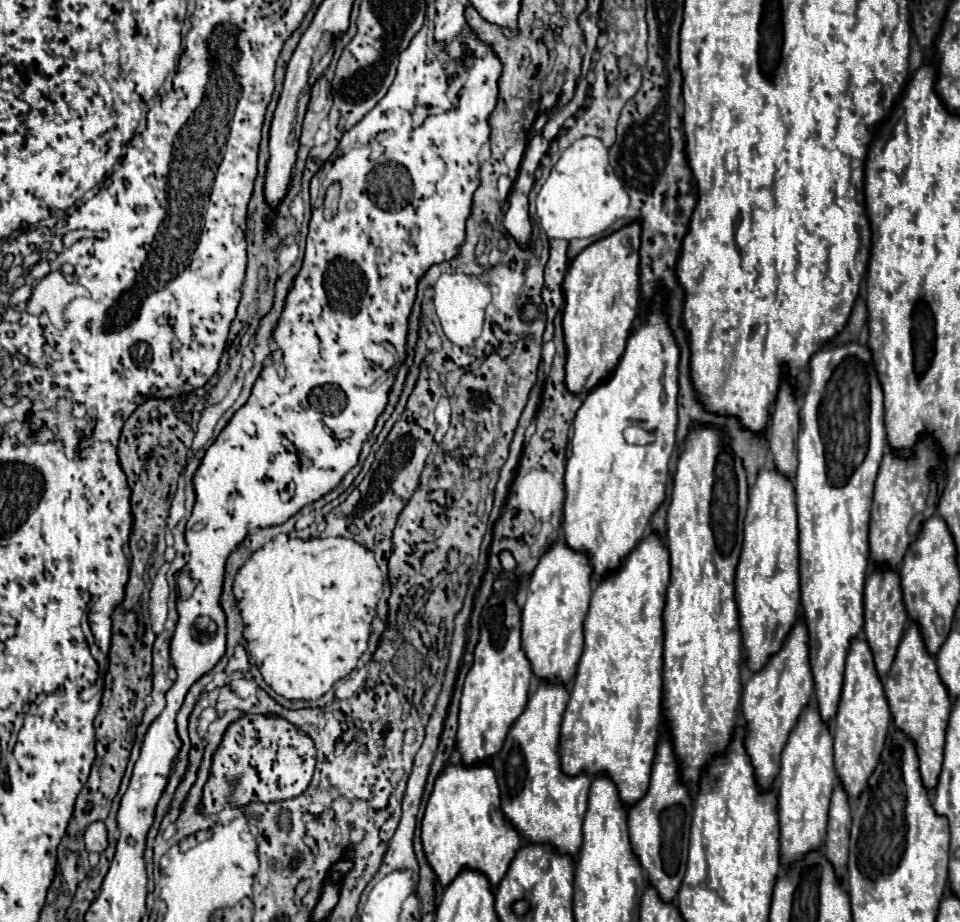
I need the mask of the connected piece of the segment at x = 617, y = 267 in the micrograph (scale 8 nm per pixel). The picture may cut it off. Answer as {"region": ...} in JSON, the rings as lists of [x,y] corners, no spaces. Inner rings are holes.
{"region":[[[629,224],[617,230],[615,234],[593,242],[587,246],[569,266],[567,276],[563,280],[563,332],[565,332],[565,384],[571,394],[587,394],[595,386],[605,384],[611,378],[619,364],[619,356],[623,356],[623,348],[627,338],[631,336],[633,322],[637,318],[639,306],[639,224]]]}

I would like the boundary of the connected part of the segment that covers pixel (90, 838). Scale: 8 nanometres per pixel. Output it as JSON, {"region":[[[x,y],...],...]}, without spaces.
{"region":[[[93,822],[87,832],[85,832],[85,846],[89,852],[103,852],[109,842],[107,842],[107,828],[103,822]]]}

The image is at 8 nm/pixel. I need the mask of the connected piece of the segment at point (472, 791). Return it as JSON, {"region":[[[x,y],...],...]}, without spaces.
{"region":[[[463,764],[445,766],[435,782],[421,822],[421,840],[427,862],[443,888],[447,888],[463,870],[475,870],[481,872],[489,880],[491,890],[495,890],[507,874],[515,852],[523,846],[521,836],[509,826],[501,812],[499,788],[489,764],[475,768]]]}

